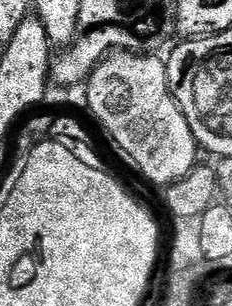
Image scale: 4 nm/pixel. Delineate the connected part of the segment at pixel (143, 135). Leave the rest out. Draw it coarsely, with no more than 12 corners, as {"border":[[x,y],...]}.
{"border":[[116,51],[86,103],[150,183],[200,148],[157,54]]}

